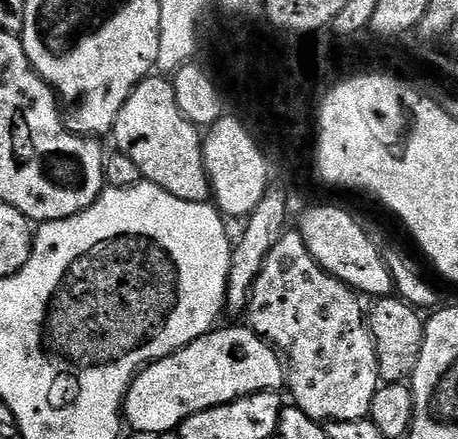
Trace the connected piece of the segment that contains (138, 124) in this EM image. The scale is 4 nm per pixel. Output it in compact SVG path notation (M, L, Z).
M150 77L144 79L133 88L131 97L119 109L119 117L115 121L111 132L111 139L114 139L116 150L122 151L135 165L139 165L139 173L142 180L148 181L161 187L167 193L179 197L183 201L192 203L208 203L211 199L211 188L209 186L209 174L205 171L205 158L201 152L203 146L203 135L198 128L183 117L179 109L179 101L175 101L175 89L172 82L165 77Z

